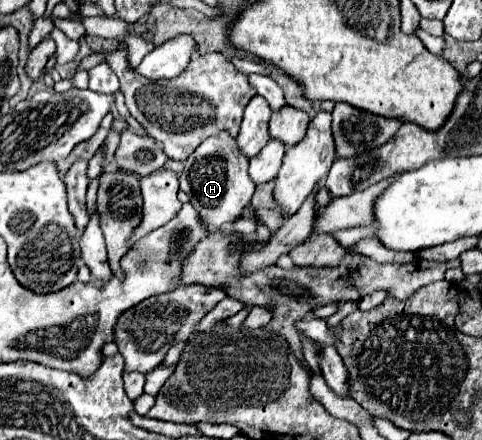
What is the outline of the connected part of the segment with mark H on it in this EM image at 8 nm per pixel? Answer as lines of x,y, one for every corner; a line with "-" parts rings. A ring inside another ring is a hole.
221,130
215,136
209,136
187,160
183,172
179,176
181,190
191,198
191,204
199,210
201,218
207,224
221,226
225,222
233,222
241,216
243,208
249,204
255,184
249,178
249,160
237,148
237,140
227,132

